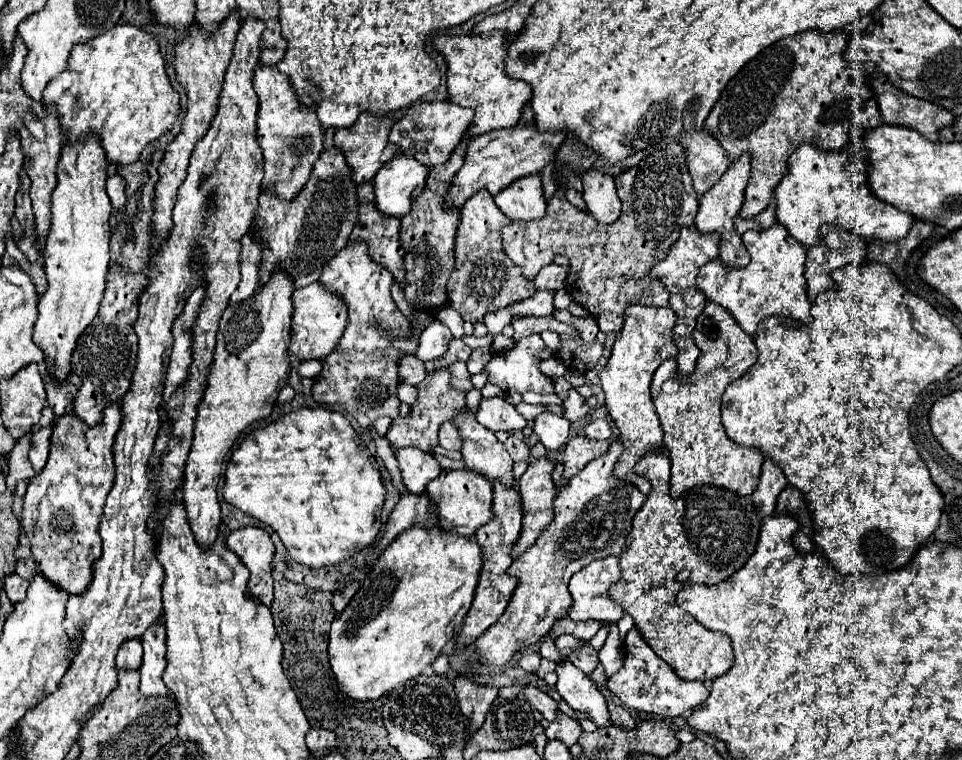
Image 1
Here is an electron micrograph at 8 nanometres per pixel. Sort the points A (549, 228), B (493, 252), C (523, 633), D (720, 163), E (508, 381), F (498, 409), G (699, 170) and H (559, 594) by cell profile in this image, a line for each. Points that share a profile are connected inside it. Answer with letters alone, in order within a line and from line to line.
A
B
C H
D G
E
F

